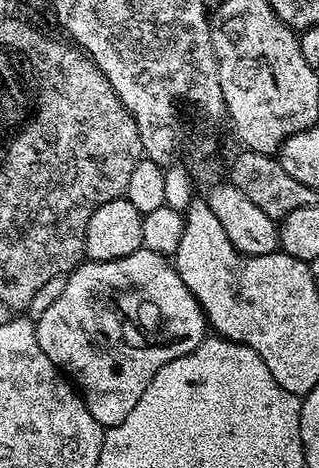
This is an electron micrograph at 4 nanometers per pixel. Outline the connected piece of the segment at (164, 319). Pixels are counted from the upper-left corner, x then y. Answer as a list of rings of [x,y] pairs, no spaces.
[[[143,247],[122,259],[113,261],[85,260],[67,274],[67,278],[66,287],[62,287],[62,295],[58,295],[58,299],[54,299],[54,303],[50,303],[50,307],[46,307],[46,311],[42,311],[42,315],[35,318],[38,347],[42,347],[42,351],[46,351],[46,359],[53,361],[56,368],[71,380],[80,396],[84,398],[90,415],[94,415],[94,419],[99,425],[105,427],[117,425],[122,423],[122,419],[126,419],[126,415],[130,415],[130,411],[134,411],[134,406],[138,404],[142,391],[146,391],[146,383],[150,383],[150,379],[154,379],[158,367],[166,367],[166,363],[170,363],[170,359],[178,359],[182,355],[194,351],[194,347],[198,347],[204,340],[206,336],[204,313],[200,310],[200,305],[194,299],[194,295],[186,287],[186,283],[182,283],[182,279],[176,274],[169,258]]]

